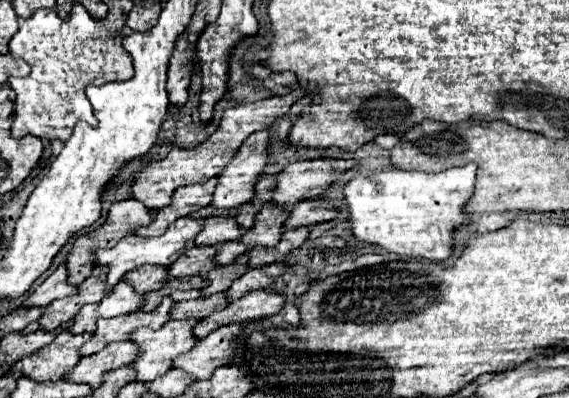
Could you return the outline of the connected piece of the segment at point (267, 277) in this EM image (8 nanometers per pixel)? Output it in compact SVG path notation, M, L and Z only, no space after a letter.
M272 263L272 265L264 265L258 269L248 269L242 277L238 277L232 287L226 291L228 301L232 299L240 299L250 291L256 289L266 289L268 285L272 285L280 275L284 275L286 265L284 263Z

